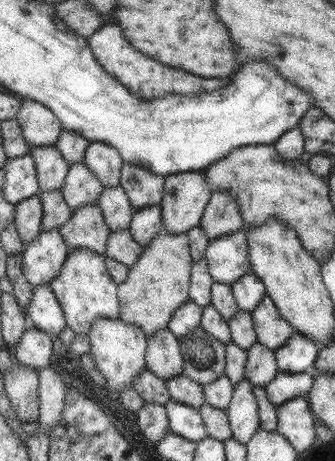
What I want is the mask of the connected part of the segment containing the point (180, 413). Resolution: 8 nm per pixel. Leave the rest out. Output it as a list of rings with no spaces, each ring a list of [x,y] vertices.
[[[172,398],[165,407],[169,414],[170,428],[178,436],[195,443],[209,436],[200,409],[184,404],[182,401],[175,401]]]

